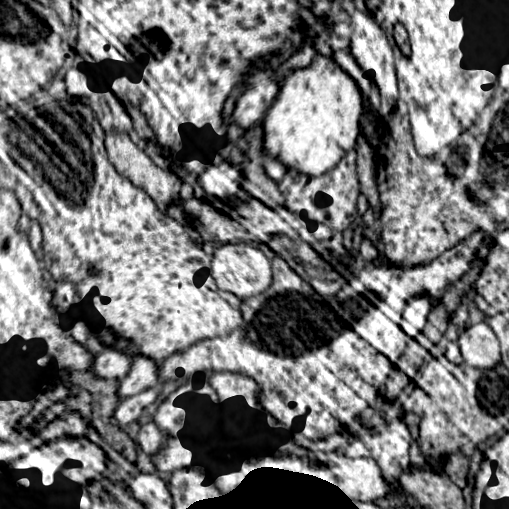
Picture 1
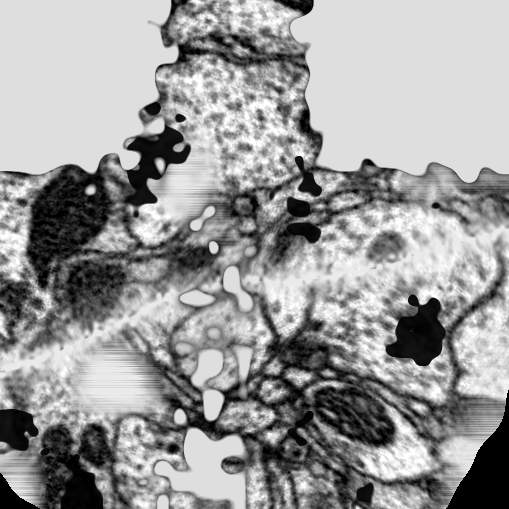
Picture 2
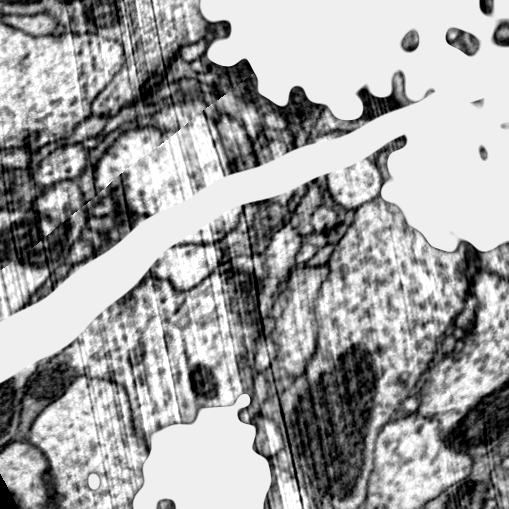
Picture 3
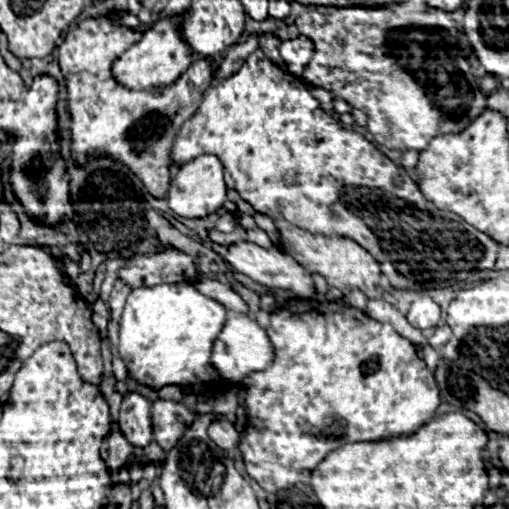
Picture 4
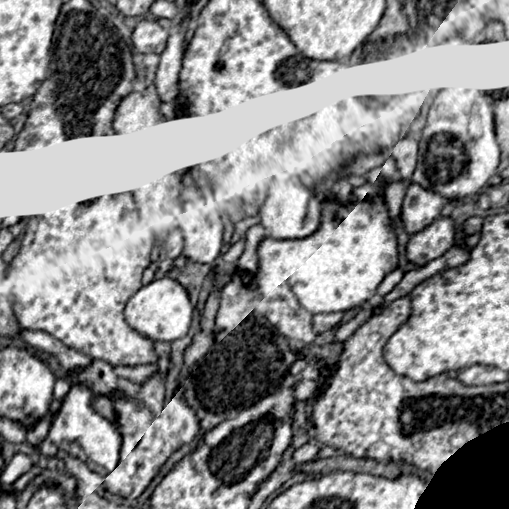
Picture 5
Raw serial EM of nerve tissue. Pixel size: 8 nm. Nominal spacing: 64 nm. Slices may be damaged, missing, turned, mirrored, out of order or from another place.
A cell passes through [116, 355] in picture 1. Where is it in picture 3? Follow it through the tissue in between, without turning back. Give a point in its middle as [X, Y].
[496, 255]

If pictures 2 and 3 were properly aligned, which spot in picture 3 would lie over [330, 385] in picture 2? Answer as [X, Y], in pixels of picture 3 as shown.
[72, 226]

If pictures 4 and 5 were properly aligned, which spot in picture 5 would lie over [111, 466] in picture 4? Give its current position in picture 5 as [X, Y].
[476, 248]

